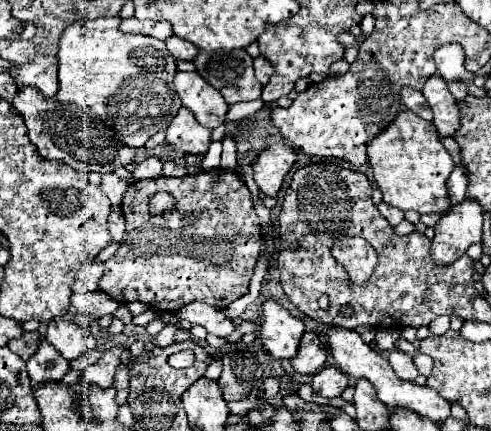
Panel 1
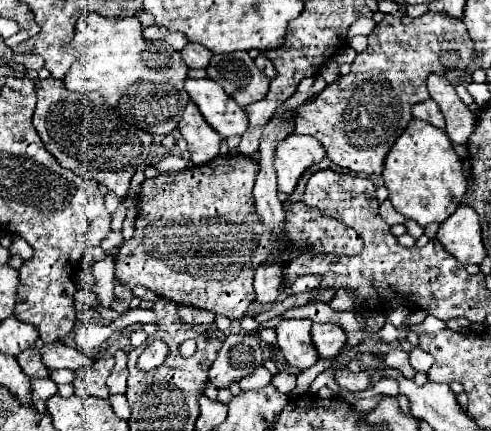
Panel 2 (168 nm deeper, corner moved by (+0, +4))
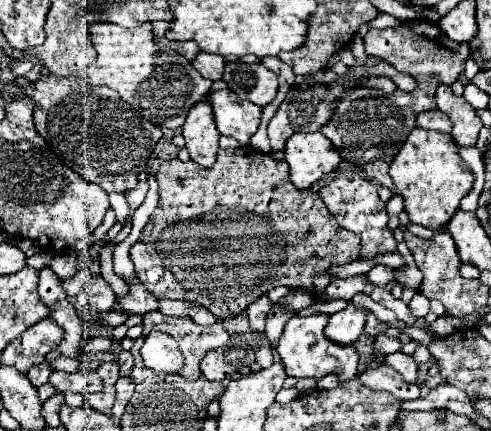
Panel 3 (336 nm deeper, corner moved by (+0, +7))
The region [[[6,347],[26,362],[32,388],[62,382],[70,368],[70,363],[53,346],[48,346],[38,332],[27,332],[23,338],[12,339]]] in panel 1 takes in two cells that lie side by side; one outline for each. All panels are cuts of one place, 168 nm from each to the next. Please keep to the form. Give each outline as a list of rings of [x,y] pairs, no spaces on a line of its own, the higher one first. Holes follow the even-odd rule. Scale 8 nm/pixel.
[[[27,332],[23,335],[23,338],[12,339],[6,347],[9,348],[12,353],[18,355],[20,360],[29,362],[29,359],[31,359],[39,349],[40,338],[42,338],[42,336],[38,332]]]
[[[43,337],[40,338],[37,353],[26,362],[32,388],[62,382],[69,364],[53,346],[48,346]]]

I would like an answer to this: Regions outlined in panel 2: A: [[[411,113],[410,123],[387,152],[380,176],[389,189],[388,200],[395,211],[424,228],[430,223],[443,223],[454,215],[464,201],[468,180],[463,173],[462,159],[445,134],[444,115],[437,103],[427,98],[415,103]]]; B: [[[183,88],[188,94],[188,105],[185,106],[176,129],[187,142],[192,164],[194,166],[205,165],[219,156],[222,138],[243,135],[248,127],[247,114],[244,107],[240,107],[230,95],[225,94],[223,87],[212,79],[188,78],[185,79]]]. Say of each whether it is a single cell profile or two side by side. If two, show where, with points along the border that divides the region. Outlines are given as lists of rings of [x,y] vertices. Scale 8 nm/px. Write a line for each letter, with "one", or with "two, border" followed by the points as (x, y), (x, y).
A: two, border (412, 117), (415, 116), (443, 128)
B: two, border (188, 100), (194, 104), (202, 118), (221, 138)

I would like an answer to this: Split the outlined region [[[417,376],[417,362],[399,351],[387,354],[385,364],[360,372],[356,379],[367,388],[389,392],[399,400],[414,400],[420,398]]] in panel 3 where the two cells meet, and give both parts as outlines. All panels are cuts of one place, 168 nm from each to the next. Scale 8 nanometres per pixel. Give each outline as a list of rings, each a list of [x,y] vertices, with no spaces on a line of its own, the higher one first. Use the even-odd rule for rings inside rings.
[[[402,351],[387,354],[385,365],[391,366],[407,382],[416,382],[418,379],[418,364],[409,354]]]
[[[380,364],[376,368],[366,369],[356,376],[363,386],[386,391],[399,400],[414,400],[420,398],[420,388],[416,382],[407,382],[391,366]]]

